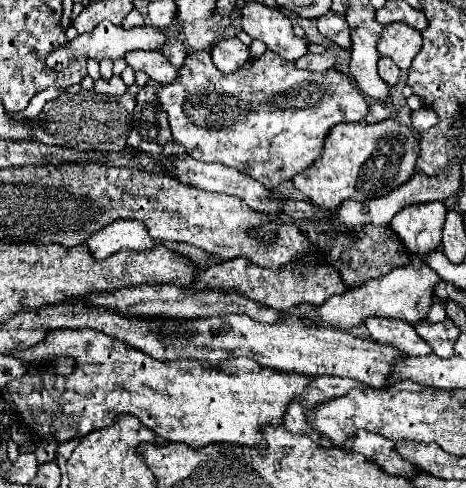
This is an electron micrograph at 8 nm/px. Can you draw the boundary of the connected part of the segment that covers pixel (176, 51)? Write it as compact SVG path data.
M169 38L169 44L161 50L161 54L173 64L173 66L181 66L183 64L183 60L185 60L185 56L187 56L187 48L179 42L179 40L175 40L175 38Z

